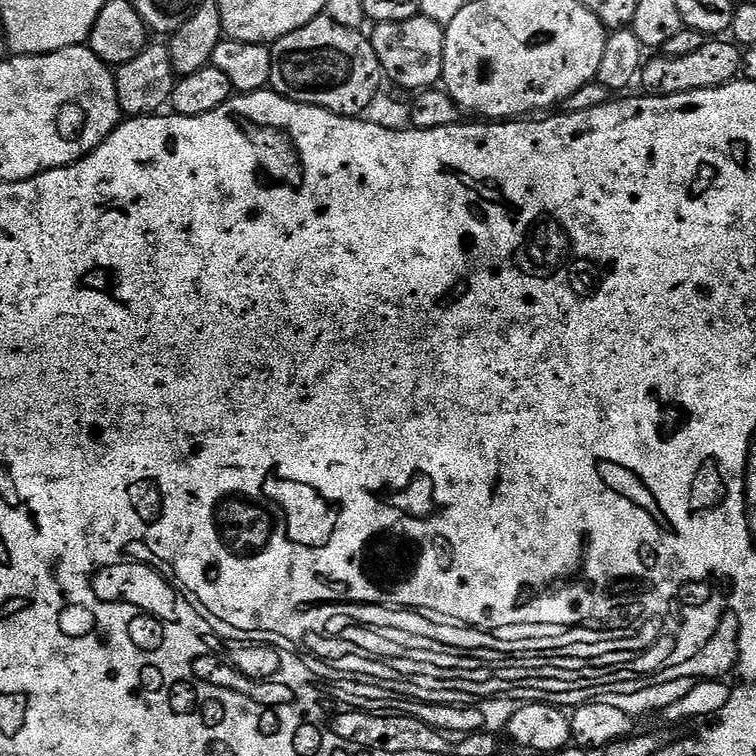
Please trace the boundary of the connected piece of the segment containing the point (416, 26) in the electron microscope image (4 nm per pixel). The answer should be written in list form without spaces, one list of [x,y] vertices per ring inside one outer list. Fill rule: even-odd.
[[[421,14],[409,20],[377,23],[370,39],[383,75],[404,88],[423,90],[433,87],[444,75],[444,28]]]

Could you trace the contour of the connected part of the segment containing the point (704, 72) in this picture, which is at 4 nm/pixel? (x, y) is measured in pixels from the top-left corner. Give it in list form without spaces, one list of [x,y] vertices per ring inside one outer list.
[[[712,38],[698,50],[683,52],[681,56],[666,56],[656,54],[645,59],[638,77],[639,83],[644,83],[643,91],[648,94],[663,94],[669,96],[675,92],[689,92],[698,88],[716,88],[719,84],[728,84],[737,79],[742,72],[741,45],[728,38]]]

